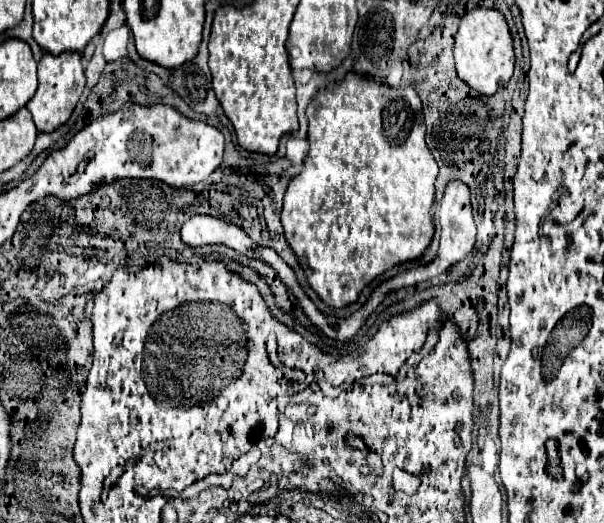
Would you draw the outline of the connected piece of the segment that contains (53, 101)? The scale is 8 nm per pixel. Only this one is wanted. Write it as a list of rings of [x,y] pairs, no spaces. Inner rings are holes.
[[[63,52],[59,56],[45,54],[39,60],[39,88],[37,88],[35,96],[27,102],[27,108],[33,114],[37,130],[53,132],[59,126],[63,126],[71,118],[71,114],[85,90],[85,84],[87,84],[87,78],[85,78],[81,54],[77,54],[77,52]]]

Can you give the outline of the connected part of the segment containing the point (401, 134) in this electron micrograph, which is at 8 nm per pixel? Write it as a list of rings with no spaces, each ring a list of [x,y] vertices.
[[[347,72],[347,76],[335,88],[331,88],[331,90],[325,88],[325,90],[319,90],[315,94],[315,98],[307,106],[307,118],[309,118],[309,144],[311,146],[309,146],[307,158],[303,162],[301,174],[295,176],[291,180],[291,184],[287,186],[285,200],[283,200],[283,212],[281,212],[281,222],[283,222],[283,228],[285,228],[287,244],[299,256],[299,260],[309,268],[307,278],[309,278],[311,288],[331,308],[345,308],[345,306],[353,304],[357,300],[359,292],[371,280],[375,280],[379,274],[383,274],[385,270],[393,268],[399,262],[421,258],[425,248],[431,244],[435,226],[433,226],[433,218],[431,218],[429,212],[431,212],[433,194],[435,194],[433,184],[435,184],[435,178],[437,178],[437,162],[435,162],[431,150],[425,144],[425,122],[423,122],[423,112],[421,112],[421,100],[419,100],[419,96],[413,88],[407,88],[407,92],[403,92],[403,90],[391,88],[383,82],[375,82],[375,80],[359,76],[355,72]]]

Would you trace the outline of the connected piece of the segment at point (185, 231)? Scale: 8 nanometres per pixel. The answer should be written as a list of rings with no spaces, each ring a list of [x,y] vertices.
[[[197,214],[191,216],[181,228],[181,238],[189,246],[207,246],[207,244],[225,244],[247,258],[259,258],[259,246],[235,224],[225,222],[215,216]]]

